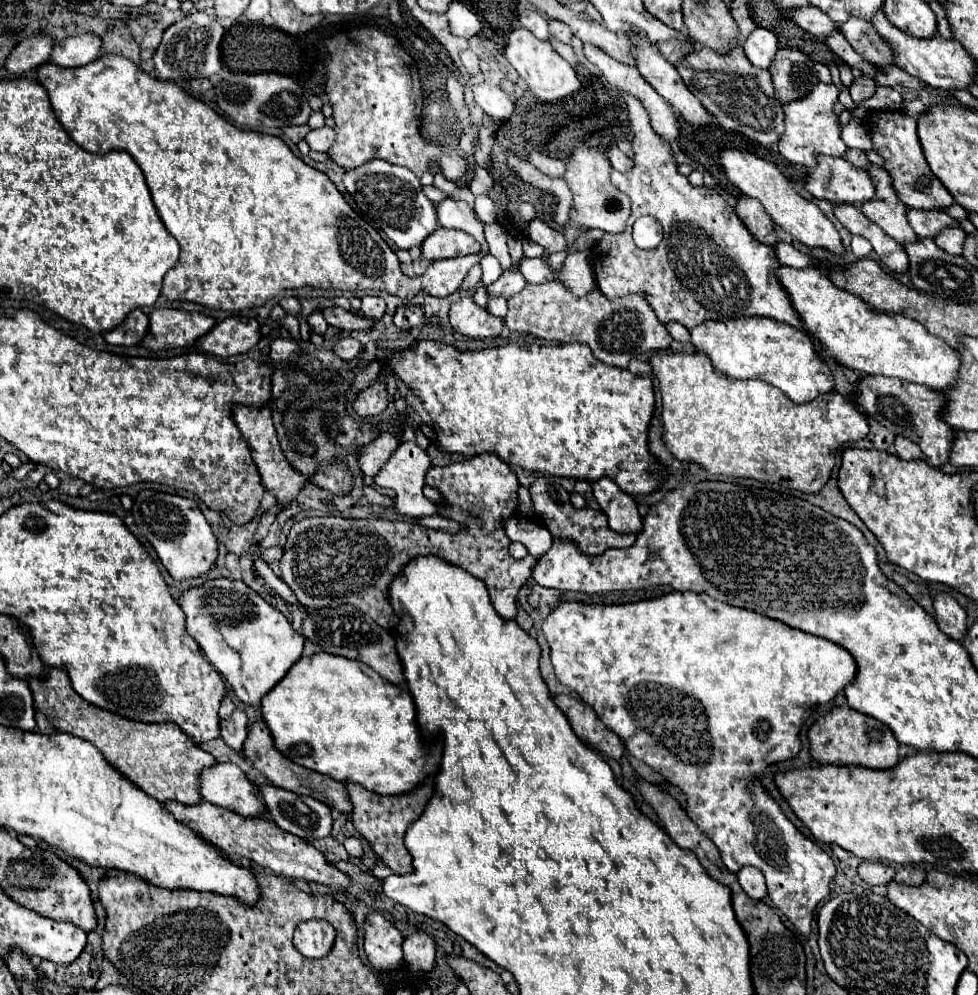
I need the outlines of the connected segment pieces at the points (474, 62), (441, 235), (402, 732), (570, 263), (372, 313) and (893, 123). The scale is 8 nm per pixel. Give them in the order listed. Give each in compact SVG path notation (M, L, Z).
M461 51L459 53L459 59L461 59L461 65L467 69L467 73L471 75L477 75L479 73L479 57L471 51Z
M443 227L431 233L421 245L421 257L429 261L469 255L479 251L481 251L481 245L475 239L471 239L471 235L463 231L447 231Z
M331 653L301 657L287 675L261 699L261 715L273 735L275 747L293 763L329 775L341 783L359 783L379 795L411 791L427 775L435 773L441 749L423 745L415 721L415 705L407 689L383 681L365 663Z
M569 251L563 271L559 273L559 281L575 295L585 295L597 289L591 271L591 251Z
M365 295L361 297L361 311L365 317L371 317L371 319L381 319L383 313L385 313L385 301L383 297L373 297L373 295Z
M873 111L869 115L869 131L873 137L873 149L885 159L885 169L893 177L895 191L907 207L915 207L917 211L945 211L955 203L955 199L947 195L943 183L939 183L939 179L935 179L927 167L921 143L917 139L917 119L899 111Z

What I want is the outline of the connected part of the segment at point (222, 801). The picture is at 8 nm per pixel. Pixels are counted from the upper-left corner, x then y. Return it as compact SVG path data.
M217 763L201 775L201 795L205 801L235 811L243 817L263 817L265 803L243 771L233 763Z

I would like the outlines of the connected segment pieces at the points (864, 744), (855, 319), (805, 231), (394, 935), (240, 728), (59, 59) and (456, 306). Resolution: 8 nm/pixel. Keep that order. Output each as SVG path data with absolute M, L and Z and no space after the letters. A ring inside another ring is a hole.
M835 707L827 715L819 717L817 723L809 729L809 747L811 757L819 763L845 763L845 765L863 765L863 767L893 767L899 761L899 743L887 725L867 717L851 707Z
M779 267L777 277L787 289L805 329L819 341L819 353L823 359L833 359L867 375L883 375L921 383L941 393L953 387L959 375L961 357L957 349L949 347L937 335L931 335L921 323L897 313L883 313L869 307L857 295L835 287L831 279L817 269Z
M727 149L721 153L721 163L725 167L725 173L727 173L727 179L741 189L741 193L745 193L747 197L753 197L757 199L765 211L773 217L773 221L777 225L781 225L787 233L793 235L793 239L801 241L803 245L807 247L821 247L821 249L827 249L831 253L835 253L837 257L843 257L843 243L839 239L839 231L835 229L835 225L821 213L821 209L803 199L789 183L789 179L779 171L775 169L775 165L767 163L765 159L759 159L757 155L753 153L747 153L747 151L735 151L735 149Z
M374 911L364 924L364 950L375 971L395 971L403 963L403 937L383 915Z
M235 709L231 717L221 721L221 737L235 751L241 751L241 745L247 735L247 721L249 719L243 709Z
M81 33L75 37L63 39L55 45L51 61L61 67L81 67L99 57L99 35Z
M463 297L451 305L449 321L455 331L467 337L475 337L475 339L497 337L501 335L503 325L505 325L501 317L491 315L487 309L479 307L471 297Z

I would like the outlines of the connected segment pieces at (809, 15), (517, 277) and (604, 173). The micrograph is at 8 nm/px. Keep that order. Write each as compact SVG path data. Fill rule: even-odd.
M797 9L791 17L797 21L799 27L803 27L815 37L827 37L839 31L839 23L827 19L827 15L823 15L823 11L817 11L817 9L803 9L803 11Z
M507 269L495 283L491 283L487 287L489 295L503 295L503 297L511 297L515 293L519 293L523 287L527 285L525 277L521 275L519 269Z
M577 147L569 159L565 181L573 193L573 209L571 209L571 223L583 227L583 229L603 229L607 233L623 233L623 227L627 225L627 219L631 215L631 201L623 191L619 191L609 175L613 167L607 163L607 155L589 149L589 147Z

